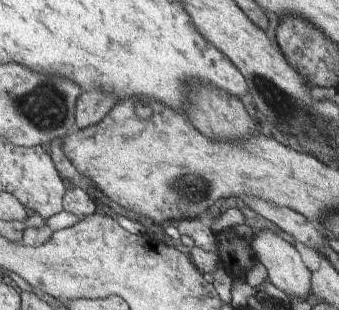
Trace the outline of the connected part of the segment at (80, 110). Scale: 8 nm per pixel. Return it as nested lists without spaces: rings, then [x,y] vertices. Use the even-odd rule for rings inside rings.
[[[97,91],[81,93],[76,106],[78,128],[85,129],[94,126],[106,117],[115,105],[112,94],[102,94]]]

